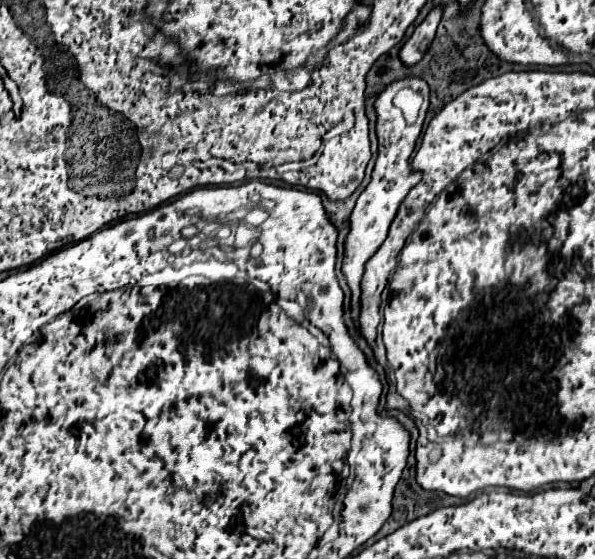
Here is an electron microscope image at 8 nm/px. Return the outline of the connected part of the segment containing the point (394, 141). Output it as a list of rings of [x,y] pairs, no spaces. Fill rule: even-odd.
[[[407,77],[407,79],[401,79],[401,81],[395,81],[391,85],[387,85],[387,89],[383,93],[379,93],[377,101],[375,101],[375,111],[377,111],[377,137],[379,137],[379,155],[377,155],[377,161],[375,161],[375,167],[373,167],[373,175],[371,175],[371,181],[369,185],[361,191],[353,211],[351,211],[351,229],[349,229],[349,235],[345,239],[345,257],[343,257],[343,267],[341,271],[345,273],[345,279],[347,279],[347,285],[351,289],[351,319],[357,323],[359,321],[359,295],[361,295],[361,277],[365,273],[365,263],[373,257],[373,253],[381,247],[381,243],[385,241],[387,237],[387,231],[389,231],[389,225],[391,221],[395,219],[395,213],[401,205],[401,201],[407,197],[407,193],[421,181],[421,173],[419,171],[413,171],[411,169],[411,153],[415,149],[415,143],[417,143],[417,137],[421,133],[421,127],[423,127],[423,119],[425,119],[425,113],[427,113],[427,105],[429,105],[429,87],[423,79],[419,77]],[[403,87],[409,87],[409,89],[415,89],[417,93],[423,95],[423,105],[421,105],[421,111],[419,111],[419,117],[413,125],[409,125],[401,111],[391,103],[393,97],[403,89]]]

